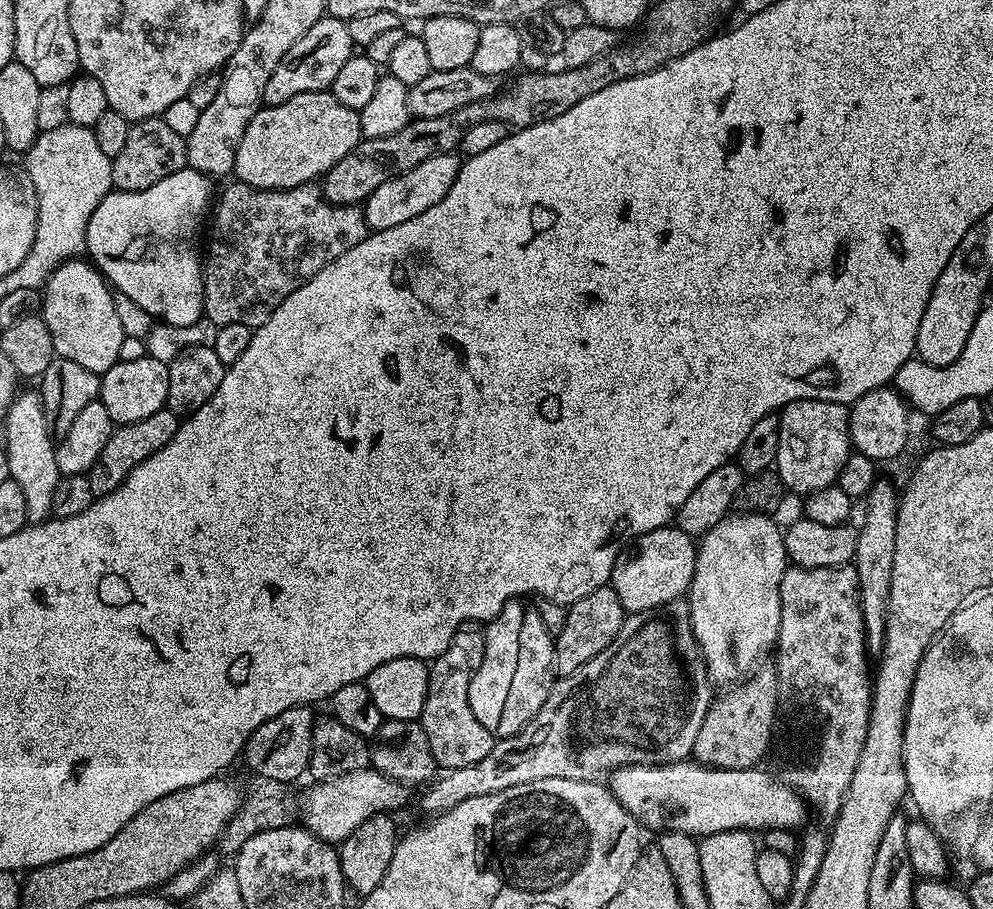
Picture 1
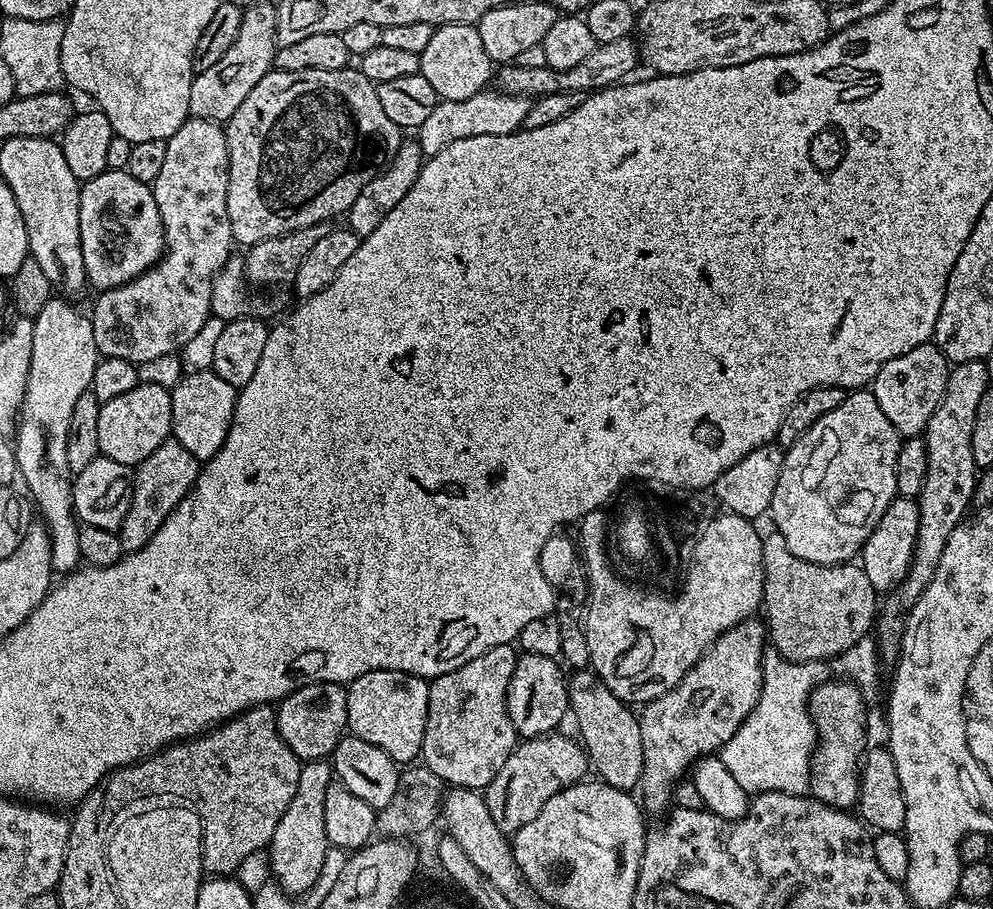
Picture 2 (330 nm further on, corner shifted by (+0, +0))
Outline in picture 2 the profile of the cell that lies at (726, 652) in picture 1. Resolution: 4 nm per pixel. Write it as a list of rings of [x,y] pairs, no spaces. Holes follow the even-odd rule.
[[[744,620],[719,636],[674,690],[643,705],[638,719],[644,747],[644,772],[640,775],[638,792],[644,795],[642,804],[649,813],[667,813],[673,803],[673,792],[689,769],[702,757],[719,753],[752,713],[764,681],[765,651],[765,621]]]

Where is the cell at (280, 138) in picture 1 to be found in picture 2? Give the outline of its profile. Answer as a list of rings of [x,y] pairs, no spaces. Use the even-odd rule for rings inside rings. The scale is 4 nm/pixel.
[[[349,66],[338,70],[294,70],[282,72],[273,70],[267,72],[246,94],[246,99],[238,110],[226,122],[228,134],[228,157],[230,170],[228,171],[228,189],[226,190],[226,210],[230,218],[232,239],[237,245],[251,246],[262,242],[266,238],[278,238],[282,234],[290,234],[294,230],[302,230],[306,226],[314,226],[325,222],[332,222],[335,216],[343,217],[350,206],[354,206],[354,198],[362,194],[362,186],[370,182],[385,166],[391,164],[394,154],[398,154],[402,143],[402,130],[382,110],[382,102],[378,102],[376,85],[367,80],[359,70]]]

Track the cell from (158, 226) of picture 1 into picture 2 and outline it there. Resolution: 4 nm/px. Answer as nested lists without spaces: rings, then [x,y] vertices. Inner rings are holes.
[[[109,170],[83,181],[80,190],[80,241],[82,242],[82,262],[86,270],[86,278],[88,279],[88,284],[91,287],[96,287],[96,290],[117,288],[141,276],[147,268],[151,268],[164,254],[164,227],[162,226],[162,218],[158,214],[158,202],[154,202],[154,194],[151,187],[138,182],[138,178],[134,178],[127,170]]]

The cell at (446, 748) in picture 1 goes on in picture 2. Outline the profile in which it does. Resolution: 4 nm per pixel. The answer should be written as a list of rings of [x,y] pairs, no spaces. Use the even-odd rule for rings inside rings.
[[[512,644],[494,646],[466,666],[431,677],[428,686],[426,734],[422,738],[422,764],[445,785],[483,790],[506,766],[506,758],[516,749],[518,737],[508,713],[510,678],[518,652]]]

